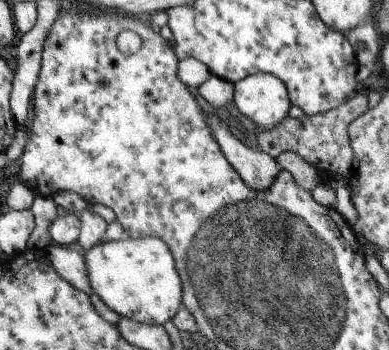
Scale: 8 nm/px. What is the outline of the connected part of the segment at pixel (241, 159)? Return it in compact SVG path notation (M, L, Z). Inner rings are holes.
M205 115L205 118L224 159L240 180L254 192L266 190L280 174L281 168L275 160L268 154L256 148L248 148L246 143L235 140L220 118L211 115Z

